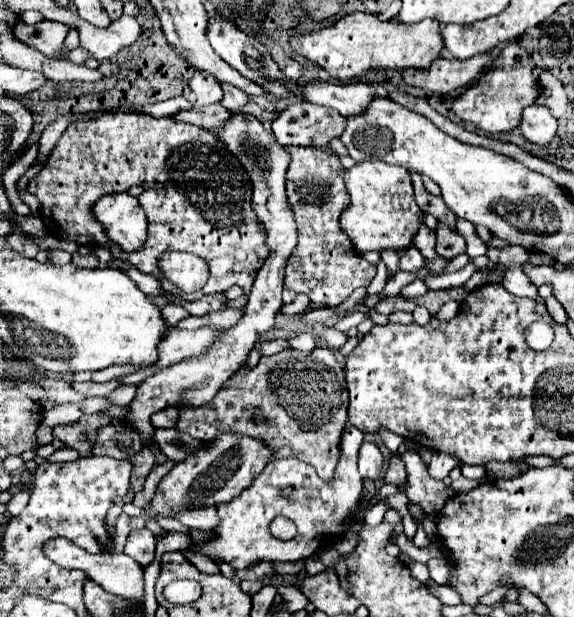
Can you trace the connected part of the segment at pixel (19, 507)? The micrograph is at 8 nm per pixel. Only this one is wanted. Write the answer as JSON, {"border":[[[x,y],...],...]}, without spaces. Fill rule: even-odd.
{"border":[[[19,491],[19,493],[15,493],[13,497],[11,497],[11,501],[9,501],[9,513],[15,517],[15,515],[19,515],[25,507],[27,507],[27,503],[29,503],[29,493],[27,491]]]}

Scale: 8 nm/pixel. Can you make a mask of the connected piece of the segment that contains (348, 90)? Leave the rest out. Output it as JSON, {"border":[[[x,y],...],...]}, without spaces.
{"border":[[[325,81],[307,83],[305,99],[315,105],[325,105],[337,109],[343,117],[357,117],[367,111],[367,105],[373,101],[377,91],[367,83],[345,83],[333,85]]]}

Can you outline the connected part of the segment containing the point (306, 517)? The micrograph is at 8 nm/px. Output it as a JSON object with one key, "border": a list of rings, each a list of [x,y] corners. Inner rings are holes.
{"border":[[[347,425],[341,439],[341,459],[333,483],[325,483],[317,475],[317,471],[313,471],[313,467],[303,461],[277,459],[273,463],[267,463],[251,487],[247,487],[231,503],[217,507],[219,537],[209,543],[195,545],[193,549],[211,559],[219,557],[237,571],[249,567],[257,559],[297,561],[311,557],[319,547],[323,547],[325,543],[333,543],[337,535],[341,537],[349,529],[349,521],[357,511],[363,489],[363,479],[357,471],[357,451],[361,443],[363,433],[357,427]],[[285,487],[291,487],[289,497],[281,497],[281,491]],[[279,515],[291,519],[297,525],[297,535],[291,541],[279,541],[269,531],[269,523]]]}

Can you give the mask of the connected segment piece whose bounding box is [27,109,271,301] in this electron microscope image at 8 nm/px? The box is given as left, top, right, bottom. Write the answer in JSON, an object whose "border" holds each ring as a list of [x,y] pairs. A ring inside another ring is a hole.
{"border":[[[111,109],[111,111],[97,111],[97,117],[89,121],[75,121],[65,129],[47,165],[41,169],[37,179],[29,183],[27,189],[41,201],[39,217],[43,219],[49,235],[75,241],[77,245],[109,247],[115,259],[127,261],[147,275],[161,273],[157,261],[167,251],[189,251],[205,259],[209,263],[211,275],[207,285],[199,293],[185,295],[177,287],[171,287],[169,291],[189,301],[195,301],[201,295],[225,293],[233,285],[239,285],[243,293],[249,295],[249,289],[255,281],[253,275],[257,275],[257,271],[271,253],[267,247],[265,227],[251,209],[253,183],[245,173],[243,165],[237,161],[235,155],[227,151],[225,143],[211,131],[179,123],[173,117],[151,117],[135,109]],[[131,185],[145,187],[143,193],[139,195],[139,203],[147,215],[147,241],[139,251],[125,253],[119,247],[115,247],[115,243],[107,237],[103,225],[95,219],[93,203],[101,195],[127,191]]]}

